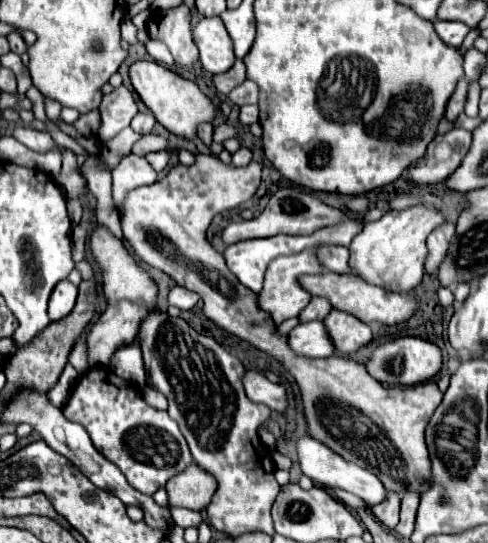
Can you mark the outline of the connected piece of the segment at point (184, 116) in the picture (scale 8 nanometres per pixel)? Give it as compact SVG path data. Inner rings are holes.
M136 62L130 66L130 80L142 102L152 110L156 120L174 136L182 140L196 140L196 130L204 122L212 122L218 114L216 104L184 76L156 64L156 62Z

